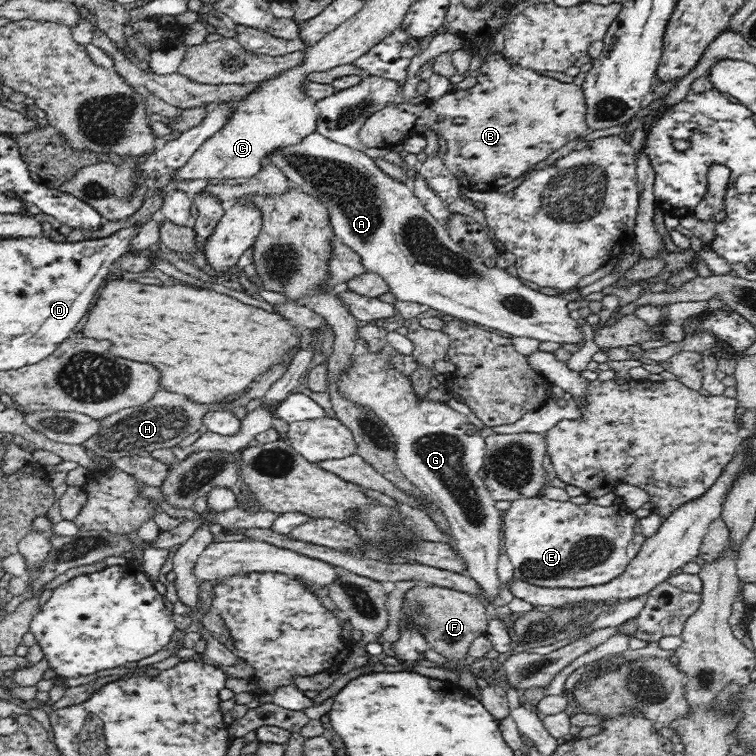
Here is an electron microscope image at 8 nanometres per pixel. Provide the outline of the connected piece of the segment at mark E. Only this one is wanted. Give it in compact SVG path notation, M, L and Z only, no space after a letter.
M545 496L522 497L511 501L510 508L502 513L502 517L505 554L513 564L514 579L544 588L584 588L614 580L630 564L627 548L635 535L636 515L624 501L598 506L590 502L581 505L571 501L558 502Z

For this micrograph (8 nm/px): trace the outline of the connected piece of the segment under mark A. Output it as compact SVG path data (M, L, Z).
M318 131L305 136L298 144L273 150L266 158L277 166L295 189L318 199L328 209L335 241L349 246L360 255L367 272L378 274L390 286L398 302L424 304L460 321L474 322L476 326L497 330L518 337L534 338L541 342L560 345L584 345L583 332L570 318L568 301L547 296L530 289L522 280L502 268L489 268L478 255L465 251L450 238L441 222L432 216L412 187L398 182L382 172L364 152L338 144Z

